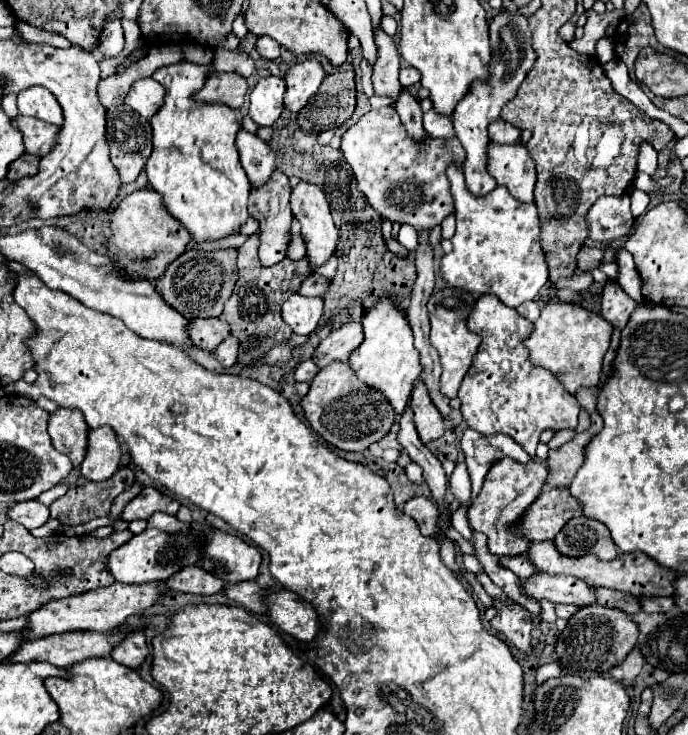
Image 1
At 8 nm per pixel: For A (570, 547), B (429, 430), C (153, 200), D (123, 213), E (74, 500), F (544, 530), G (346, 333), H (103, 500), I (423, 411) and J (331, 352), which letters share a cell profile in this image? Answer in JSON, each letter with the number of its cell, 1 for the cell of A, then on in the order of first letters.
{"A":1,"B":2,"C":3,"D":3,"E":4,"F":5,"G":6,"H":4,"I":2,"J":6}

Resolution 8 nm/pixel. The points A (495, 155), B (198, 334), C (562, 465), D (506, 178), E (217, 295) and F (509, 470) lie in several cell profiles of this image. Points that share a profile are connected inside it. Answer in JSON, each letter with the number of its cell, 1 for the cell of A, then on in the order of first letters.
{"A":1,"B":2,"C":3,"D":1,"E":4,"F":5}

